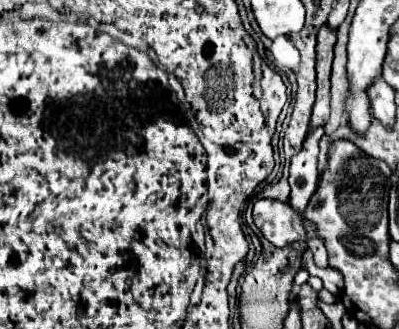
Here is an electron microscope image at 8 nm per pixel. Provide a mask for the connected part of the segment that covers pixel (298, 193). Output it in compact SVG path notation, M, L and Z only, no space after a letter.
M314 129L306 141L304 147L298 155L292 157L290 163L290 205L292 207L306 207L312 193L316 191L318 183L318 141L324 135L324 129Z

